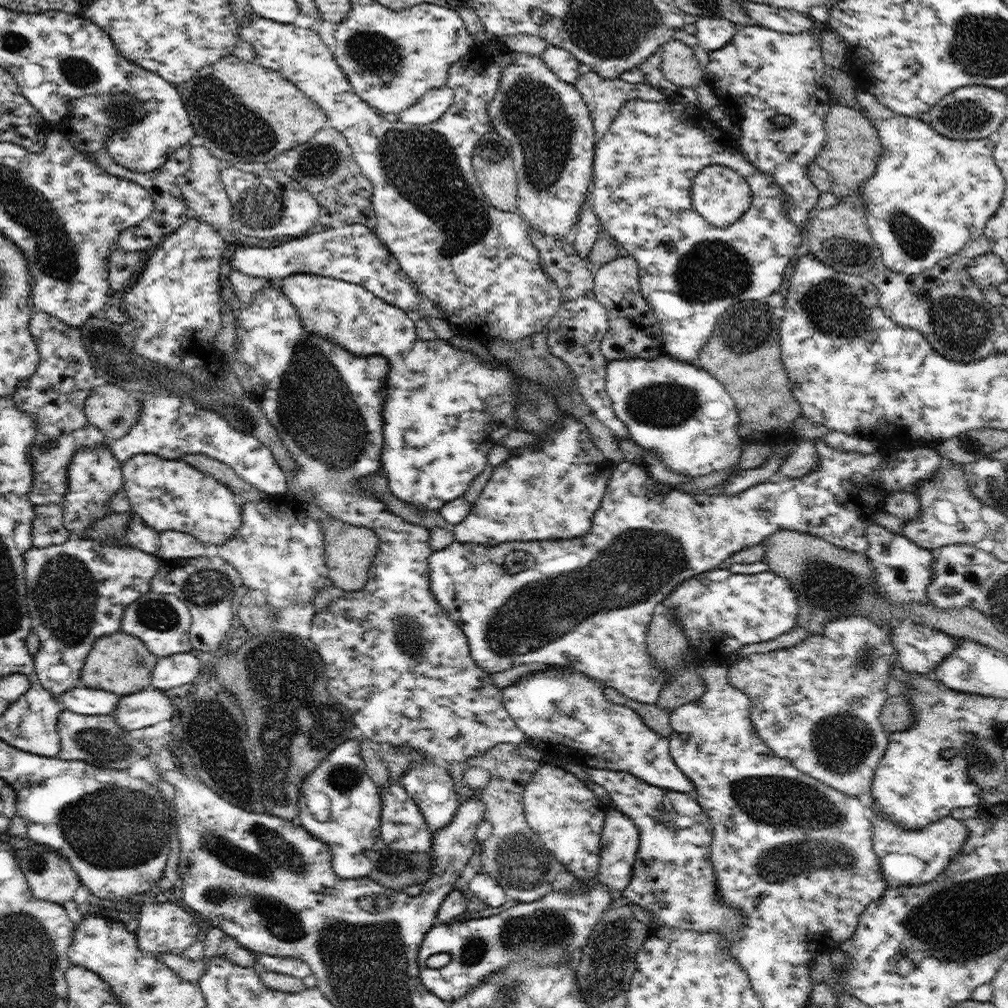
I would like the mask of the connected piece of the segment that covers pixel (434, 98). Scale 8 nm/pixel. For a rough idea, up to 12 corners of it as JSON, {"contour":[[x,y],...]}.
{"contour":[[445,86],[431,89],[398,114],[408,124],[437,121],[454,100]]}

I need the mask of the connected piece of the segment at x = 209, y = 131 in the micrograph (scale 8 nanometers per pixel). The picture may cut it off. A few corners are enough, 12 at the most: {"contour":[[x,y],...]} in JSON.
{"contour":[[236,55],[175,86],[218,160],[269,162],[328,125]]}

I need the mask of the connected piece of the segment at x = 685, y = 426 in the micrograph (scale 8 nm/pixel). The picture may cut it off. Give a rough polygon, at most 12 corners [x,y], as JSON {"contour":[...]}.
{"contour":[[666,352],[610,361],[629,438],[694,478],[739,464],[734,399]]}

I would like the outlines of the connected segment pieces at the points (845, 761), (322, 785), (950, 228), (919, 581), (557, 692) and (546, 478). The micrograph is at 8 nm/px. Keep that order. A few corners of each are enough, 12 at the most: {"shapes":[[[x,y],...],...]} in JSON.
{"shapes":[[[832,620],[730,664],[776,756],[865,800],[892,622]],[[359,739],[302,781],[302,827],[340,878],[383,849],[381,789]],[[856,87],[882,143],[858,192],[880,262],[920,274],[983,234],[998,133],[948,138]],[[877,523],[865,555],[878,597],[932,603],[935,551]],[[554,666],[502,689],[532,746],[694,794],[669,739]],[[562,412],[493,469],[458,542],[584,536],[615,463]]]}

